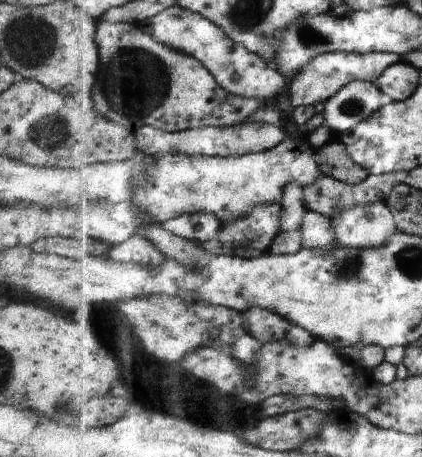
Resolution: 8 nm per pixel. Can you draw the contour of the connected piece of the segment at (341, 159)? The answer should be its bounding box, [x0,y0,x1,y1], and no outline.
[319,137,372,185]

